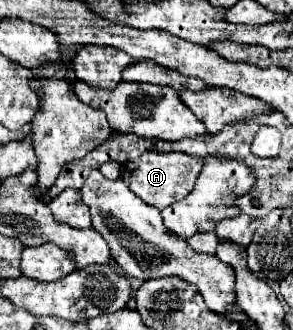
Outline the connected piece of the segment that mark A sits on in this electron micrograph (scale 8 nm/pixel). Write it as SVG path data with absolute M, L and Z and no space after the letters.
M146 151L142 157L132 159L128 163L122 165L120 169L120 179L130 187L132 193L136 193L144 203L156 207L156 209L164 209L180 199L184 199L192 187L194 181L198 177L202 169L200 161L190 159L184 153L166 153L166 155L158 155L156 151Z

